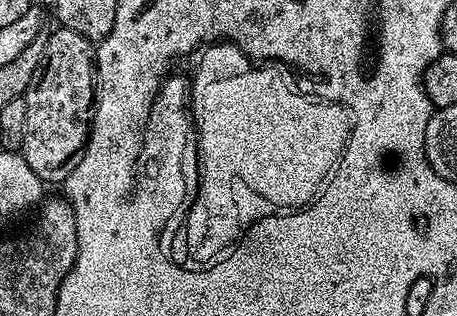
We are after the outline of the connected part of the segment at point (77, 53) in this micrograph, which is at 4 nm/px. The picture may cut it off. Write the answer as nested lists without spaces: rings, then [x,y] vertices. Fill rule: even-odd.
[[[70,28],[54,29],[45,40],[43,58],[23,97],[27,102],[27,134],[23,134],[20,150],[27,166],[46,185],[60,185],[81,161],[81,153],[89,143],[91,113],[95,107],[94,41]]]

